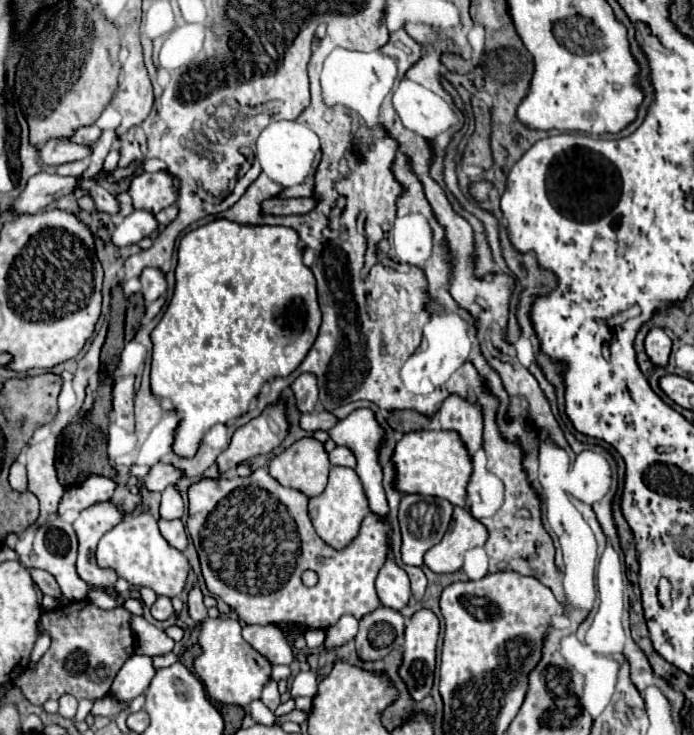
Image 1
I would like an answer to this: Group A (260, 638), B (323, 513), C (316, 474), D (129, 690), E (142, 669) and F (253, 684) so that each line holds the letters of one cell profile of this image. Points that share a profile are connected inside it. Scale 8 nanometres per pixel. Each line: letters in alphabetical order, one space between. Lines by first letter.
A
B
C
D E
F

